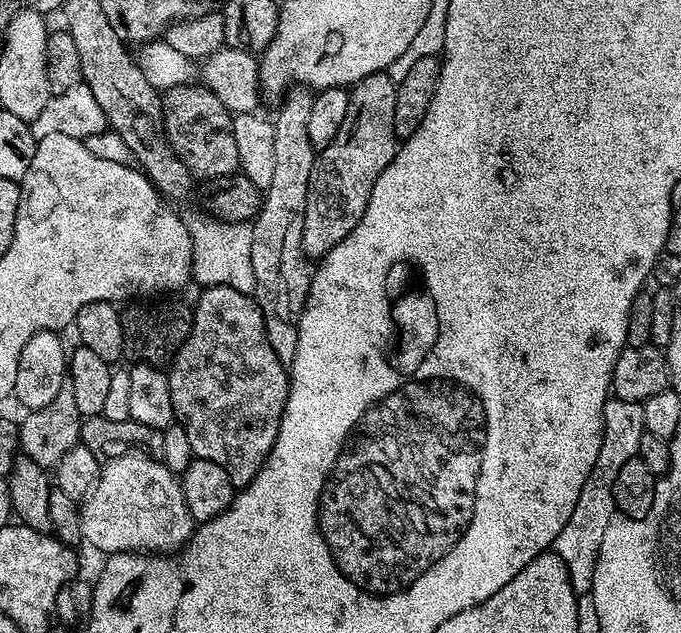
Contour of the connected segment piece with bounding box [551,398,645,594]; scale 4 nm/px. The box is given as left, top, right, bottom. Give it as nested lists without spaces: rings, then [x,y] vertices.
[[[609,398],[602,410],[604,433],[602,434],[602,450],[598,450],[598,462],[594,462],[594,470],[590,470],[590,478],[586,478],[586,486],[582,486],[582,494],[578,494],[578,502],[574,506],[574,514],[562,526],[562,534],[552,543],[551,551],[566,566],[570,574],[570,586],[577,594],[591,593],[594,582],[594,566],[598,558],[598,550],[602,546],[602,534],[606,534],[606,526],[610,526],[610,518],[617,515],[614,502],[614,478],[618,478],[618,470],[626,466],[626,462],[637,459],[639,442],[644,434],[642,403],[626,402]]]

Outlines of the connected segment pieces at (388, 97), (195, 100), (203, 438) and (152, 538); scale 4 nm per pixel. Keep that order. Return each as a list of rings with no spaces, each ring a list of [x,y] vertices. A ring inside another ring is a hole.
[[[387,71],[375,72],[351,85],[350,106],[346,119],[330,146],[319,149],[314,166],[310,170],[310,182],[306,194],[306,222],[302,234],[304,254],[309,258],[322,258],[366,214],[374,182],[378,174],[390,166],[396,157],[398,137],[394,134],[394,98],[397,81],[391,80]]]
[[[193,82],[163,93],[164,125],[170,146],[191,170],[193,177],[219,182],[240,172],[238,146],[234,142],[233,113],[218,102],[218,98],[206,86]]]
[[[214,286],[199,294],[192,308],[190,334],[167,369],[170,402],[174,406],[175,423],[186,430],[193,457],[222,466],[230,474],[233,489],[239,490],[252,483],[278,438],[290,372],[278,354],[274,354],[274,346],[270,346],[270,338],[266,336],[262,310],[249,293],[230,286]]]
[[[129,450],[111,457],[100,469],[99,492],[108,504],[81,503],[80,525],[83,543],[103,554],[176,554],[193,534],[194,521],[179,479],[155,455]]]

